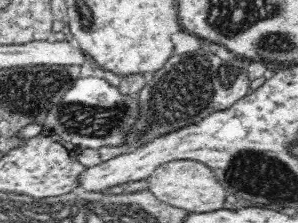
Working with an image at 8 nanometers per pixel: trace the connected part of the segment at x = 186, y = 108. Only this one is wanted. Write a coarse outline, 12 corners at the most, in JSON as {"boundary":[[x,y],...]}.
{"boundary":[[214,42],[171,55],[138,92],[130,154],[231,108],[251,92],[248,64]]}

